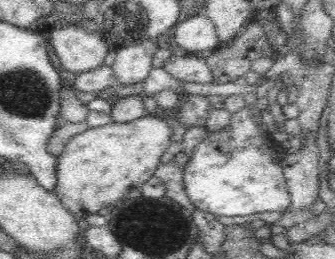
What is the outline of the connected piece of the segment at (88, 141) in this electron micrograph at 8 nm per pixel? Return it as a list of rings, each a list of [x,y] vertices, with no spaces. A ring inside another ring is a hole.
[[[151,114],[129,122],[88,128],[73,136],[57,158],[55,195],[78,221],[103,208],[113,208],[130,195],[139,193],[141,187],[154,177],[171,138],[173,128],[165,119]]]

